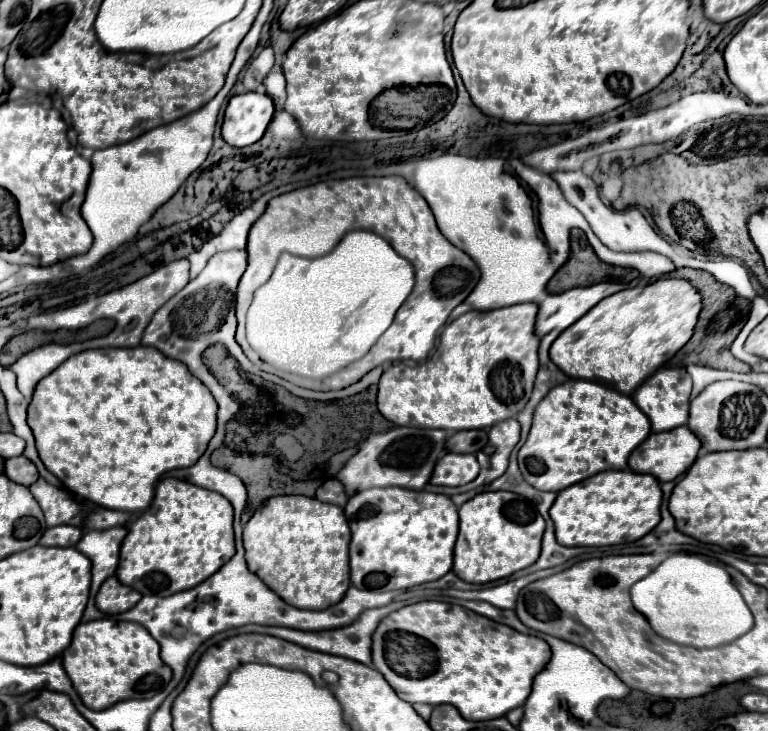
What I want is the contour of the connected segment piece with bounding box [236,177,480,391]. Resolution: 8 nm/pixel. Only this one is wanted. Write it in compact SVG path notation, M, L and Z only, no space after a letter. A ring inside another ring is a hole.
M402 177L328 179L316 185L308 185L302 189L294 189L290 193L278 195L270 199L264 215L252 225L246 251L248 251L248 269L244 271L238 285L238 293L236 293L236 317L238 317L236 341L246 353L246 357L262 371L280 375L282 379L298 387L306 387L314 391L344 389L356 383L358 379L362 379L370 369L378 367L384 361L426 359L430 349L434 347L436 331L446 323L450 311L472 293L472 289L476 287L480 279L480 269L476 267L476 263L464 251L454 247L438 231L428 203ZM352 229L366 229L384 237L394 247L394 251L406 257L416 269L416 287L412 295L402 304L403 306L398 309L392 327L384 331L380 339L372 346L372 351L364 355L364 359L360 359L358 363L352 363L350 367L346 367L344 371L338 371L336 375L330 375L328 379L312 381L312 379L284 373L266 365L252 351L244 333L246 311L250 307L254 291L270 279L280 253L288 251L300 257L322 257L330 253L336 247L336 243Z

